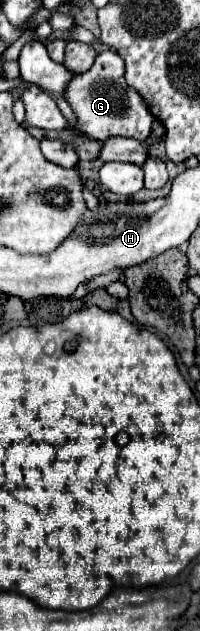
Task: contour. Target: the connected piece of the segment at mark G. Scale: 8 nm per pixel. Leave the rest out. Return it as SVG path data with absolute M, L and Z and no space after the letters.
M112 50L98 54L94 66L88 72L72 76L72 82L68 82L64 88L64 100L76 102L76 132L88 140L106 142L108 138L122 136L144 142L152 130L154 116L150 114L144 98L140 98L140 94L126 84L124 60Z

